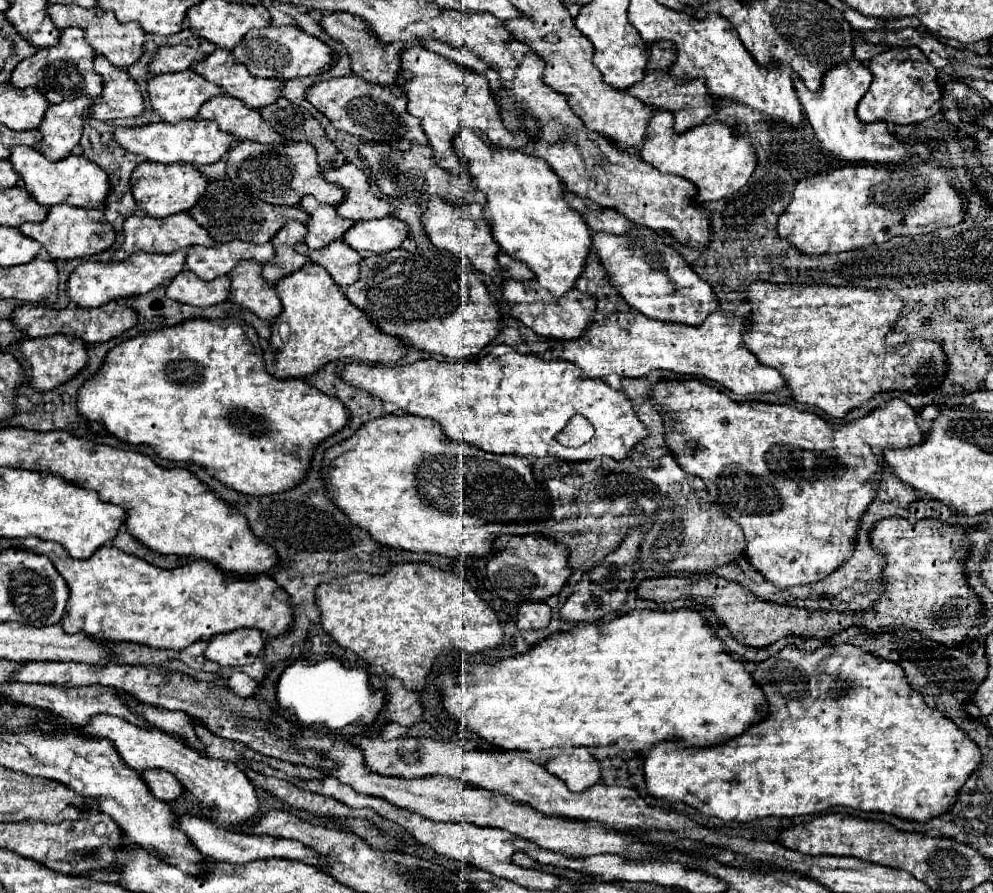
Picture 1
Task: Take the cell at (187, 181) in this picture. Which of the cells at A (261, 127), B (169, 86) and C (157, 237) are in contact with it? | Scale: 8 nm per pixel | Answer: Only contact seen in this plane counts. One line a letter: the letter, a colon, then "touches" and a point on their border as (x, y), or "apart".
A: apart
B: apart
C: touches (167, 216)

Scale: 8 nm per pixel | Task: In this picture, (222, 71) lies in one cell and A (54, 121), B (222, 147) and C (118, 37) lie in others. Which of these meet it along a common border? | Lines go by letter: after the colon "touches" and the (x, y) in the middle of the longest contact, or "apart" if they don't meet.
A: apart
B: apart
C: apart

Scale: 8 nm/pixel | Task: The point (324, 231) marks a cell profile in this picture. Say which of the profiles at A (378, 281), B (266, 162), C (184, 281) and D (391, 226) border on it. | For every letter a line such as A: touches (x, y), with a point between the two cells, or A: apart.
A: apart
B: touches (315, 199)
C: apart
D: touches (346, 230)

